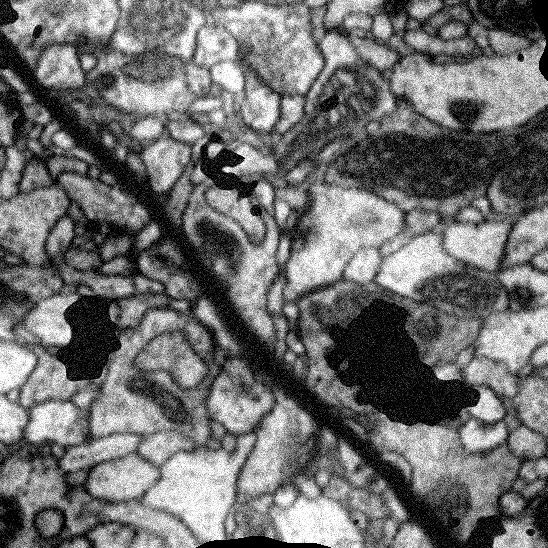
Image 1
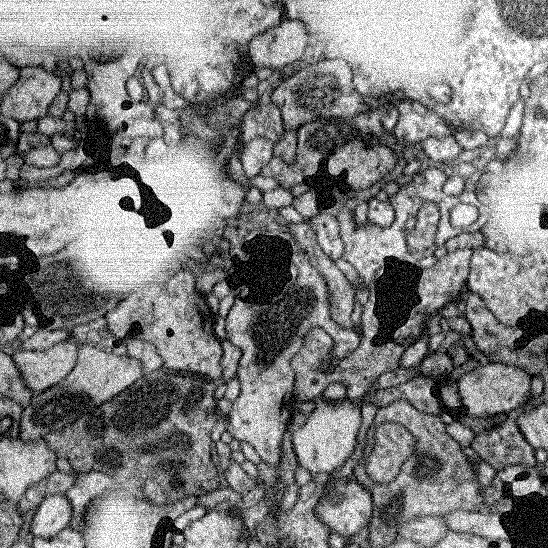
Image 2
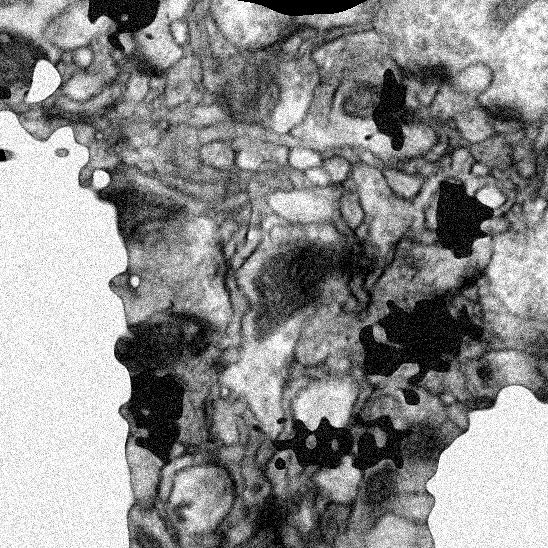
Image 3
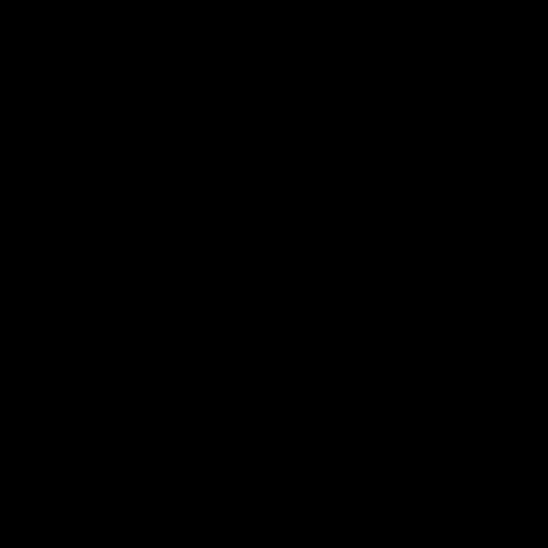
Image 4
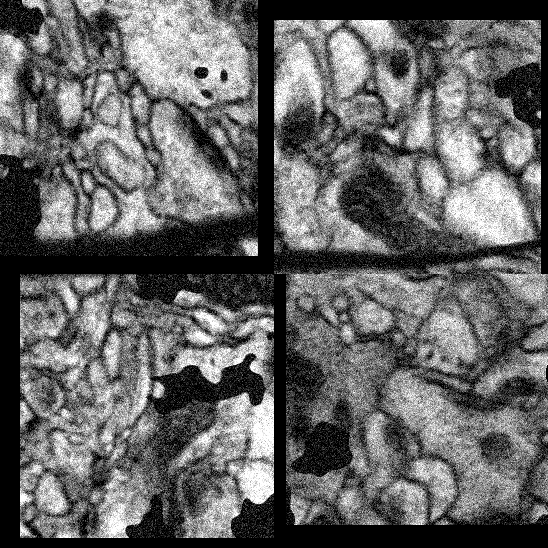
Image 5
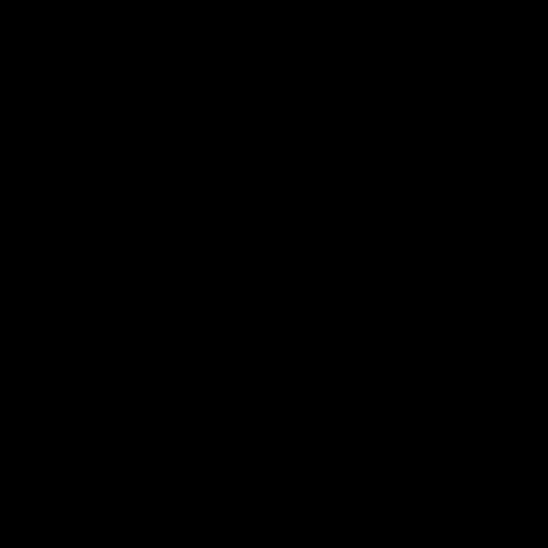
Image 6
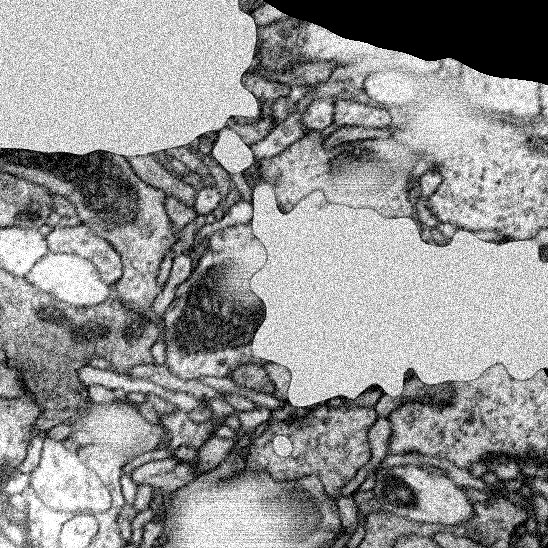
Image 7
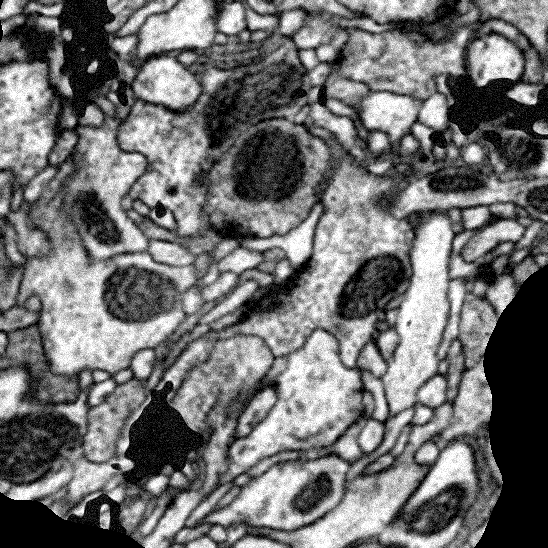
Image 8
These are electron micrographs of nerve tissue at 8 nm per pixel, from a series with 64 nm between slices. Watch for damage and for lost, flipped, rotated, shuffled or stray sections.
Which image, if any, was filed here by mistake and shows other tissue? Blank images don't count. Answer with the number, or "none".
8

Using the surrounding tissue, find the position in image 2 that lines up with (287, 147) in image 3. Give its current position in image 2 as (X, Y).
(258, 188)

